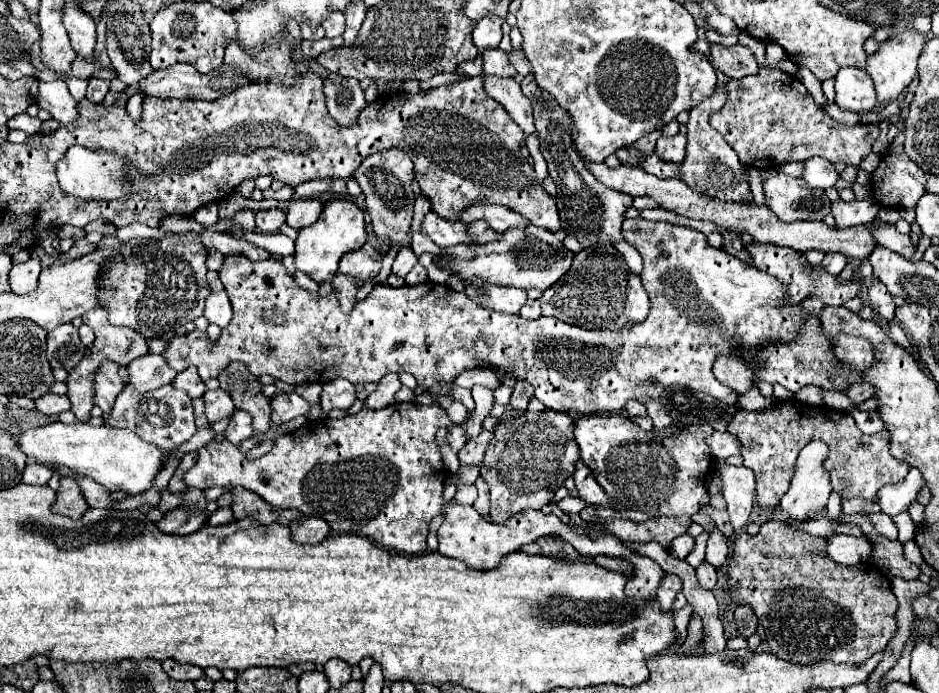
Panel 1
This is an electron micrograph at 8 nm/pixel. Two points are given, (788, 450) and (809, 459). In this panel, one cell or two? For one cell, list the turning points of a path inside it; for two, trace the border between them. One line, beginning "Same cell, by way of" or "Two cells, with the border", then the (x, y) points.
Two cells, with the border (793, 474), (793, 468), (795, 468), (795, 464), (797, 463), (800, 451), (808, 443), (814, 440)

